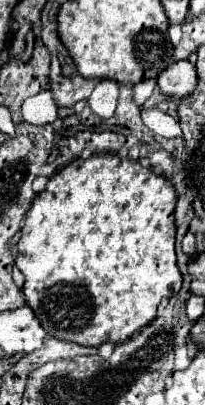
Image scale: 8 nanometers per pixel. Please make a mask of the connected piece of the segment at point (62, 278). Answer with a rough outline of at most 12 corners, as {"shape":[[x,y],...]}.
{"shape":[[50,177],[20,229],[48,335],[128,341],[182,287],[168,179]]}

